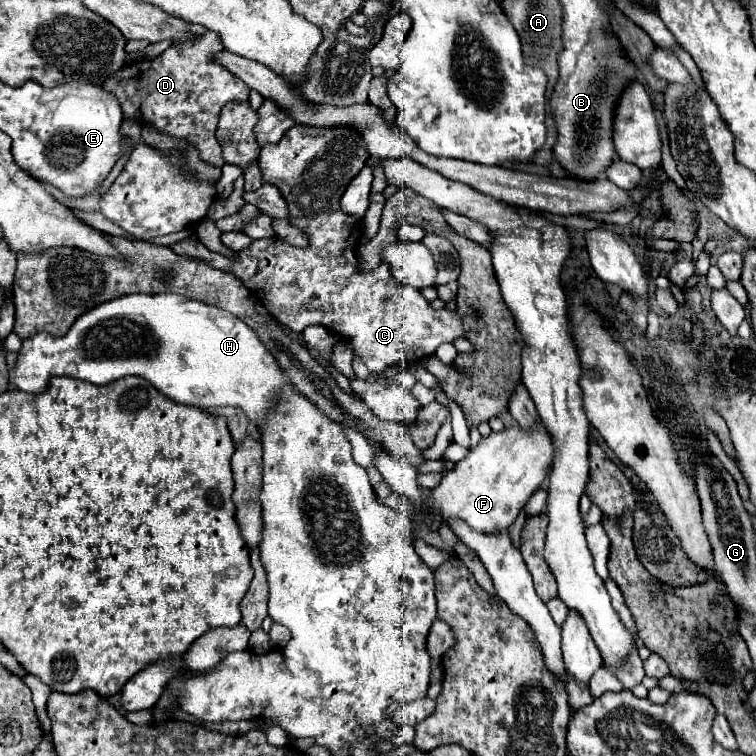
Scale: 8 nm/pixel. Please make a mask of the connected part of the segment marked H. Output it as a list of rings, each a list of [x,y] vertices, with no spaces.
[[[177,294],[121,296],[81,314],[65,336],[53,338],[51,334],[35,334],[23,342],[17,366],[9,376],[19,390],[29,394],[45,392],[53,376],[71,376],[97,386],[125,376],[141,376],[161,394],[179,404],[189,404],[203,410],[213,406],[241,406],[249,416],[249,434],[255,440],[259,440],[259,422],[265,418],[267,410],[277,404],[281,388],[291,384],[281,366],[277,366],[273,354],[243,320],[223,308],[181,298]]]

